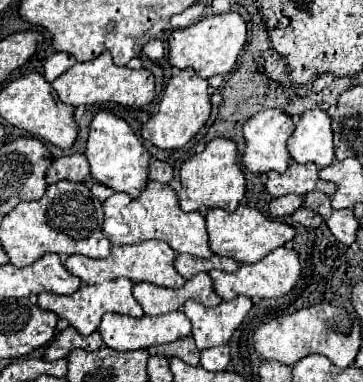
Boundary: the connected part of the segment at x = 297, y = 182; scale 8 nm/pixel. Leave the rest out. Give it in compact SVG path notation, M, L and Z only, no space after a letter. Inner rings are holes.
M290 161L286 173L276 173L276 171L268 171L268 181L266 181L266 191L272 197L282 197L288 193L296 193L296 195L306 195L310 191L322 191L326 195L334 195L336 187L332 187L332 183L324 183L318 177L318 169L312 163L300 165Z

